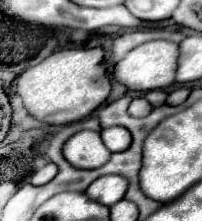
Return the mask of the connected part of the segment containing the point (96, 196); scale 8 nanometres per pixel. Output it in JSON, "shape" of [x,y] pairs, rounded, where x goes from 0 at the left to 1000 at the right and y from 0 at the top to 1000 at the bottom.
{"shape":[[[510,792],[490,810],[470,810],[431,864],[421,864],[460,910],[500,919],[500,928],[569,928],[579,910],[599,910],[629,873],[629,810],[609,792]]]}

